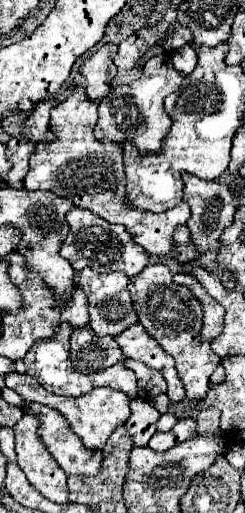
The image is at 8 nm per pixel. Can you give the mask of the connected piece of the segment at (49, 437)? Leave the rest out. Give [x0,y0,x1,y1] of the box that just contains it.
[25,403,103,477]

